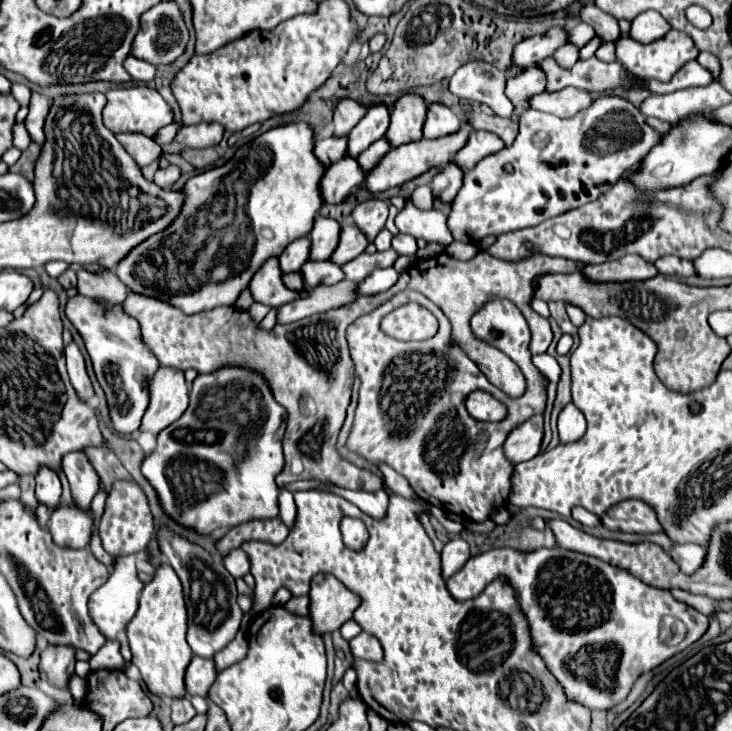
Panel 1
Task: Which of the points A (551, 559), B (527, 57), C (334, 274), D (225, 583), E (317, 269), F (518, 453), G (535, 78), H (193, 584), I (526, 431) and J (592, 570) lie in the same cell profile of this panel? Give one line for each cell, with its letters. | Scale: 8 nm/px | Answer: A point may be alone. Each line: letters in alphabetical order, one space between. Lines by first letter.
A J
B
C E
D H
F I
G

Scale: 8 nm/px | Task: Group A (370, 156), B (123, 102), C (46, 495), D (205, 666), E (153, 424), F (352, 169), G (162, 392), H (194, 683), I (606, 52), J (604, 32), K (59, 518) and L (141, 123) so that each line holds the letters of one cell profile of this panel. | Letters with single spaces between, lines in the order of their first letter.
A
B L
C
D H
E G
F
I
J
K

